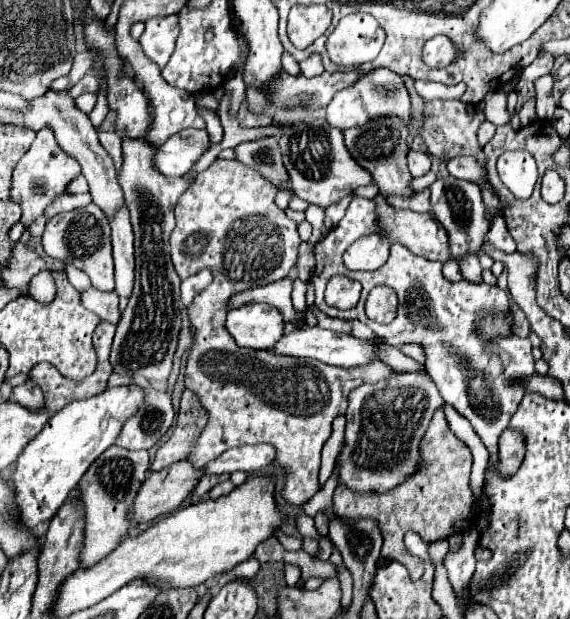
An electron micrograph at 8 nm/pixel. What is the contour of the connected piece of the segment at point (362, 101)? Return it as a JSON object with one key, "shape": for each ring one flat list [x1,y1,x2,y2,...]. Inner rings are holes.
{"shape":[[374,69,366,77,362,77,358,83,352,87,346,87,344,91,338,91,330,105,326,107,328,113,328,123,338,129,350,129,350,127,360,127,368,121,368,117,378,117,378,115,398,115,406,125,410,123,410,97,404,87,404,81,400,75,396,75,390,69]]}

